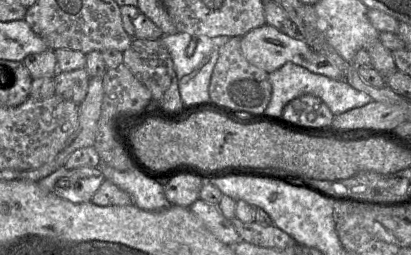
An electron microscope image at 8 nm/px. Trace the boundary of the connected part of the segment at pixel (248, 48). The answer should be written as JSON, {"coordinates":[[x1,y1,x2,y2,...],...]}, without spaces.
{"coordinates":[[266,24,252,29,241,37,241,50,249,63,268,74,279,69,285,63,292,62,313,73,335,80,342,80,342,72,331,64,326,57,312,50,304,40,299,37,290,37]]}

